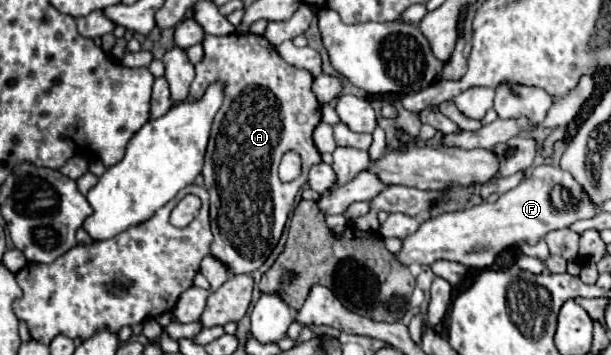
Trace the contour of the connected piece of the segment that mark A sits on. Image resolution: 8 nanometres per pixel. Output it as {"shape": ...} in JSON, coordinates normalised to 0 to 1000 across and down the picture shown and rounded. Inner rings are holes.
{"shape":[[[380,93],[367,104],[337,99],[331,127],[334,166],[321,183],[321,217],[311,239],[314,279],[327,279],[327,245],[340,245],[350,228],[370,234],[367,290],[350,330],[331,476],[331,499],[344,544],[344,634],[350,656],[344,713],[367,735],[383,775],[412,769],[439,730],[452,696],[481,583],[481,555],[504,510],[504,476],[527,454],[511,397],[511,375],[527,330],[527,296],[511,256],[514,217],[501,194],[488,194],[468,177],[435,104],[412,93]],[[471,425],[484,425],[494,442],[494,493],[475,515],[465,515],[455,499],[455,465]]]}

